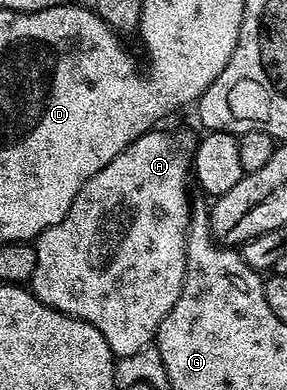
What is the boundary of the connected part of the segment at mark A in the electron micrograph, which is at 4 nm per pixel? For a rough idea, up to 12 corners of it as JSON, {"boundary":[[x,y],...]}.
{"boundary":[[161,128],[37,235],[33,295],[150,349],[183,288],[190,159]]}

